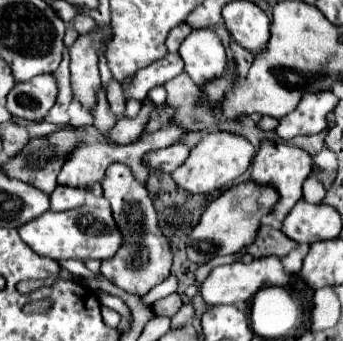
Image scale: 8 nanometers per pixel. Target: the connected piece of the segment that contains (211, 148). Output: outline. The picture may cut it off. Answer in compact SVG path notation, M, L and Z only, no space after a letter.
M226 131L208 133L190 151L186 163L182 163L172 173L172 179L176 181L178 187L182 187L182 189L186 189L190 193L212 193L216 189L222 189L222 187L230 185L236 177L240 177L248 169L252 157L254 157L254 147L244 137L226 133Z

